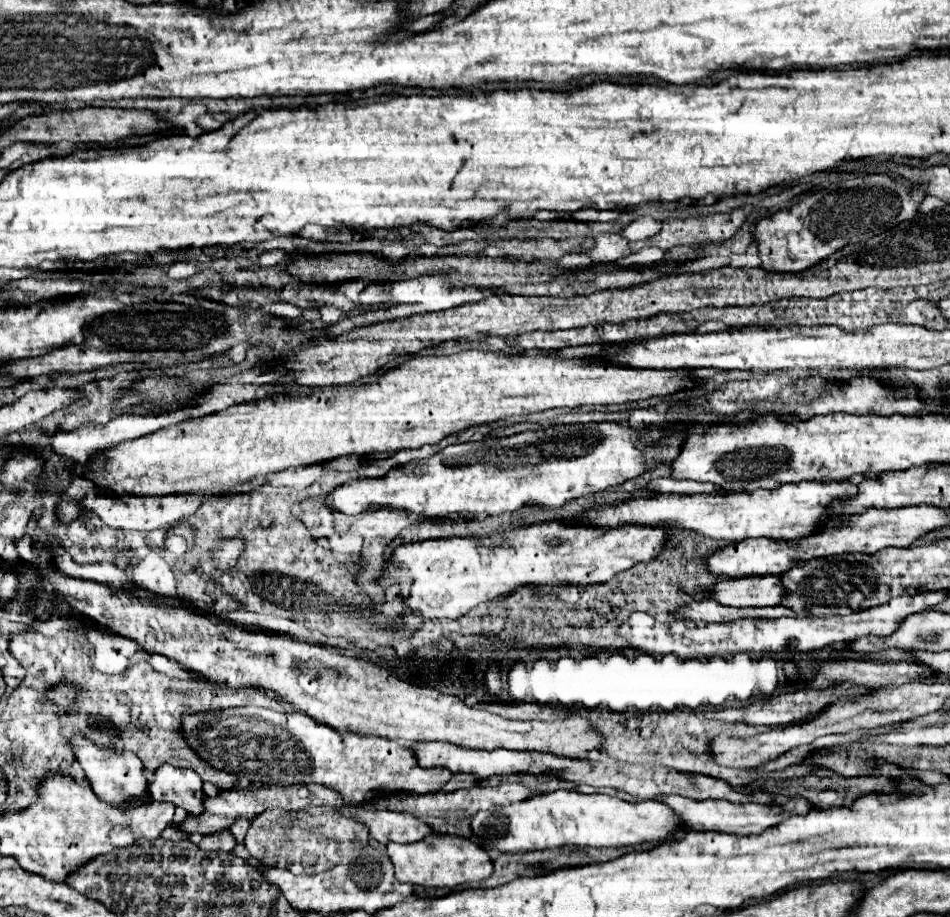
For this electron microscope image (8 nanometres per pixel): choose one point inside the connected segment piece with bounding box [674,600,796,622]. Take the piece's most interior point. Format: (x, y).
(708, 610)

